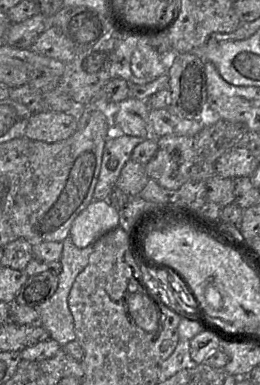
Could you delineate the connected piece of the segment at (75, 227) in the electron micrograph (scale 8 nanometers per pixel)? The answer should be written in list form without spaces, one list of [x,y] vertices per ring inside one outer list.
[[[93,200],[73,221],[69,237],[76,247],[85,248],[119,225],[118,209],[108,200]]]

